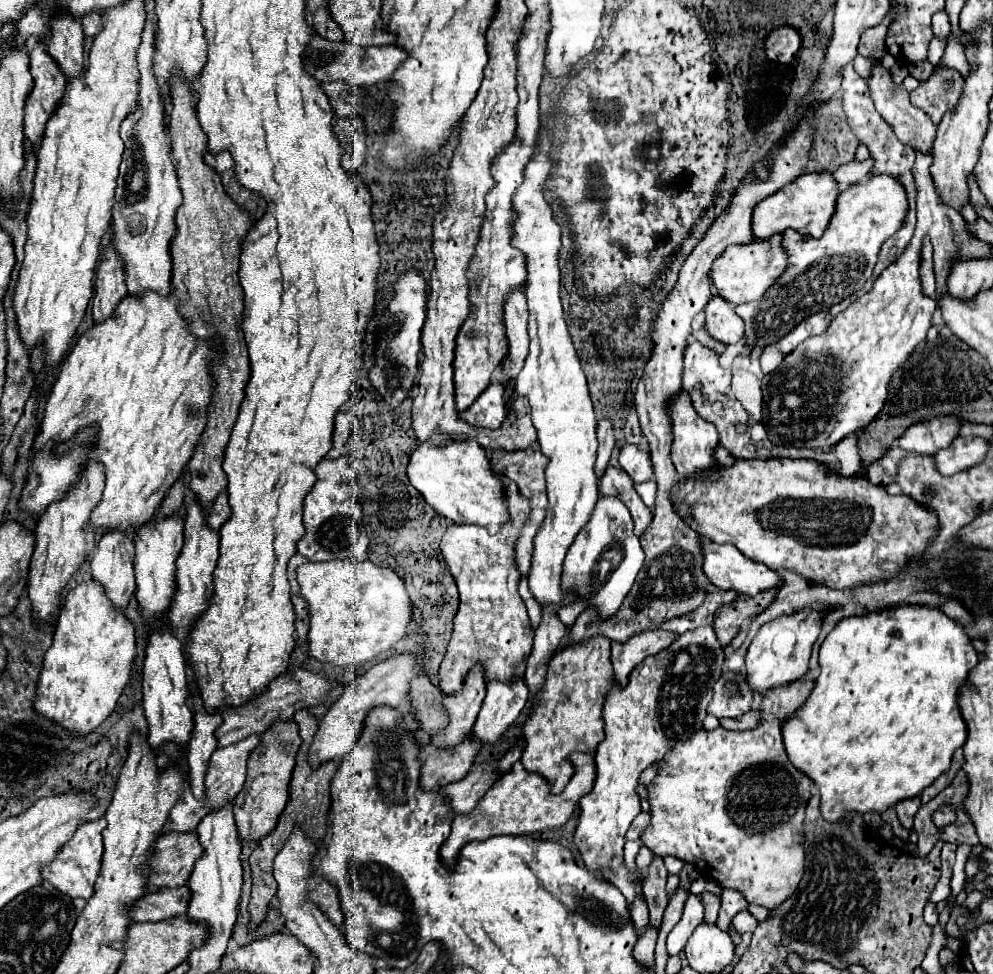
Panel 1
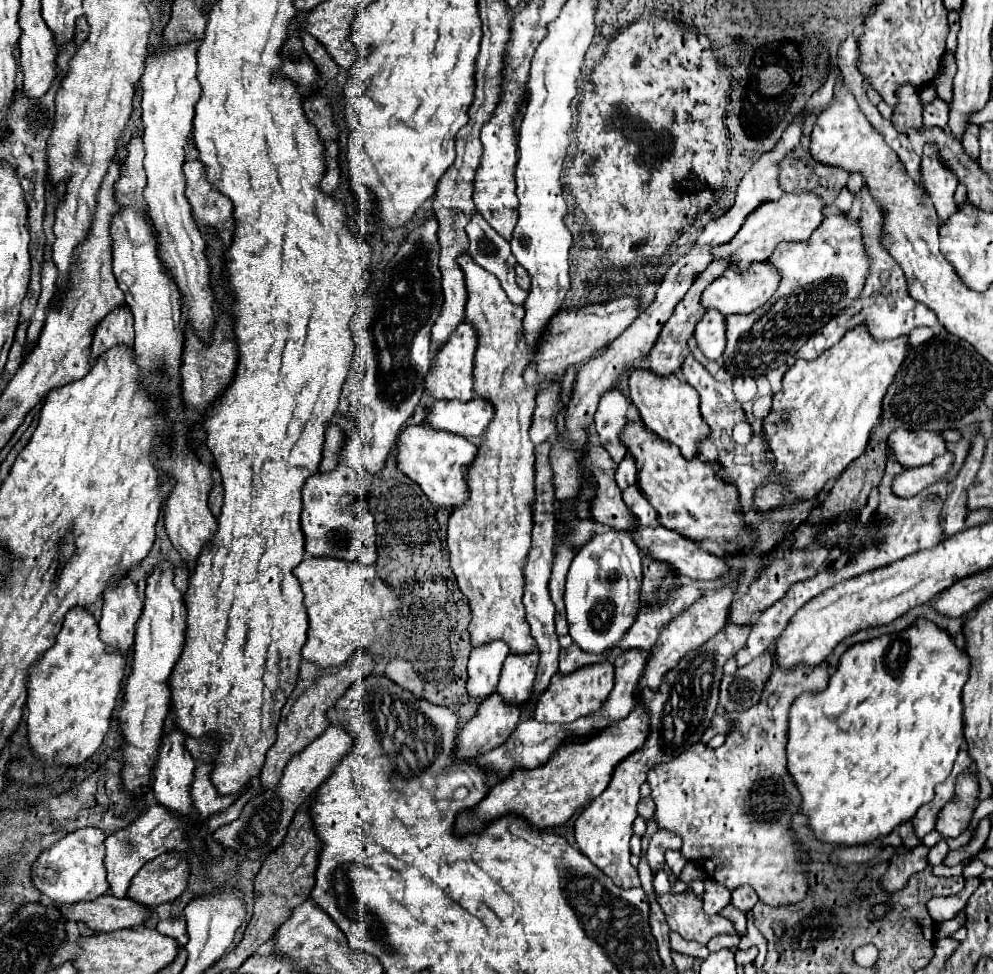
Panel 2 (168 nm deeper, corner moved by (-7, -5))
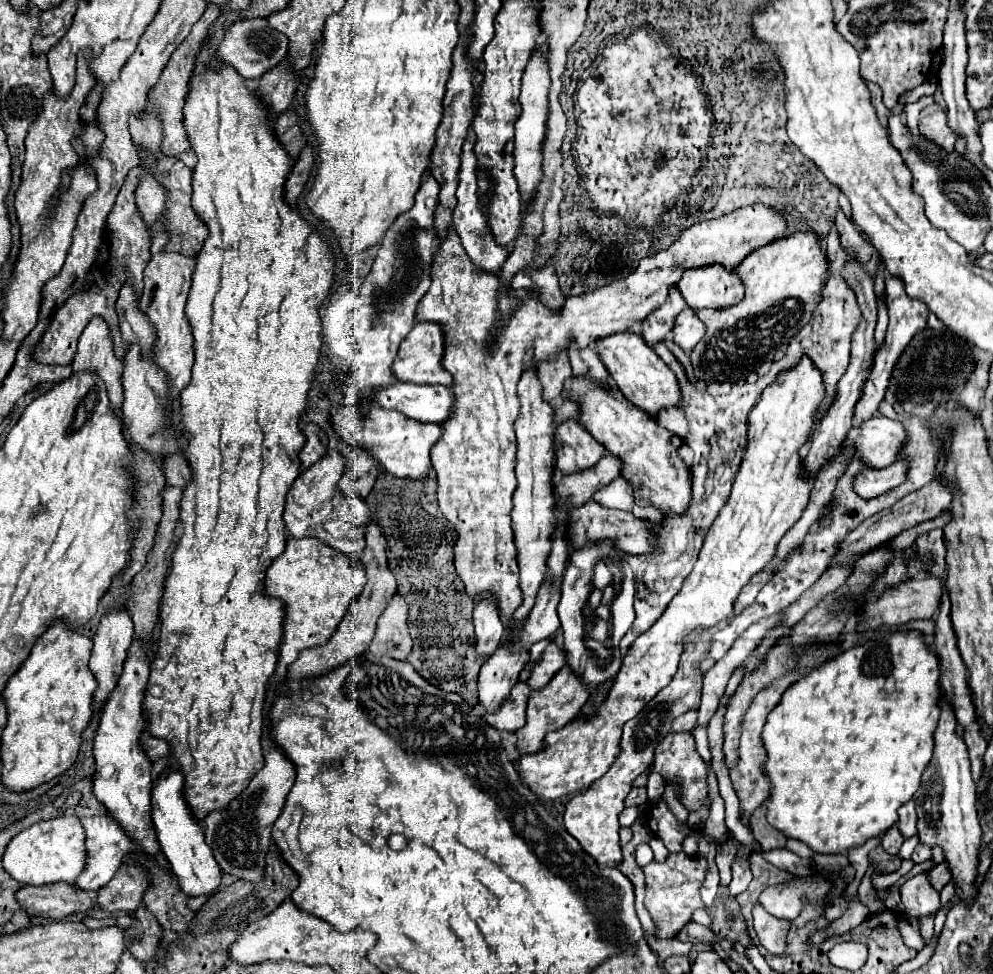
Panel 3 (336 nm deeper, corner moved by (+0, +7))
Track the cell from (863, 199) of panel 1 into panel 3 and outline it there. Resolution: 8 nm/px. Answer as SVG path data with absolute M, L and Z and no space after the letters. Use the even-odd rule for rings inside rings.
M794 233L790 237L772 241L762 249L750 253L734 273L740 277L744 285L744 299L738 305L726 309L700 309L696 315L706 325L706 335L694 347L690 361L694 367L694 375L698 381L710 383L738 383L744 381L748 373L756 371L762 363L772 363L776 349L788 345L788 341L810 321L814 307L820 301L820 293L824 289L822 275L828 275L826 255L820 249L820 241L814 233Z

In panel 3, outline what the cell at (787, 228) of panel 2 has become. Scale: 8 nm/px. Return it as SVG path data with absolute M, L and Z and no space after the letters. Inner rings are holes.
M752 205L752 207L742 207L742 209L738 209L738 211L730 213L730 215L724 215L724 217L720 217L720 219L704 221L704 223L692 225L692 227L686 229L686 231L678 237L678 241L672 243L666 251L660 251L660 253L654 255L654 257L642 259L642 261L638 263L638 267L636 267L628 277L618 279L618 281L610 283L608 287L600 287L600 289L594 289L594 291L584 293L584 295L578 295L578 297L566 297L564 307L562 307L560 313L554 313L554 311L550 311L548 307L544 307L544 305L540 303L540 299L538 299L534 293L526 291L526 289L520 289L518 293L516 293L516 291L510 291L512 295L520 297L522 303L520 303L520 307L512 313L510 321L508 321L504 327L500 327L498 333L496 333L498 365L492 365L492 349L494 349L494 345L488 345L488 339L492 339L492 327L494 327L494 319L496 319L496 315L498 315L498 287L500 287L500 281L498 281L498 277L486 275L484 271L482 271L482 275L478 273L476 265L470 261L470 257L466 257L466 251L462 249L462 243L458 241L458 233L454 233L454 227L448 227L448 237L440 243L440 247L438 247L436 253L434 253L434 265L432 265L432 271L430 271L432 285L430 285L428 293L422 297L422 301L420 301L418 307L416 307L416 319L418 319L418 321L438 323L438 325L442 327L442 331L444 331L442 367L444 367L446 371L450 371L452 377L454 377L454 385L450 387L450 389L452 389L452 395L454 395L454 407L452 407L448 419L440 425L440 427L442 427L442 437L434 443L430 455L432 455L432 467L434 467L436 473L438 473L438 503L440 503L440 511L442 511L442 515L454 525L454 529L456 529L456 533L458 533L458 541L456 541L456 547L454 547L454 553L456 553L456 561L454 561L454 563L456 563L456 573L458 573L460 579L464 581L466 593L468 593L472 599L478 599L480 591L490 591L490 593L496 597L496 601L498 601L498 607L500 607L502 617L508 619L508 625L512 623L512 613L514 613L514 609L522 603L522 593L520 593L520 589L518 589L518 561L516 561L516 549L514 549L514 533L512 533L510 511L512 511L512 493L514 493L514 489L516 489L516 475L514 475L514 465L516 465L516 435L514 435L514 421L518 419L518 413L520 413L520 401L518 401L518 397L516 397L516 385L518 385L520 375L522 375L522 357L524 357L524 351L534 349L534 361L540 361L540 359L556 357L560 351L568 349L572 337L574 337L574 341L576 341L578 347L588 347L588 345L594 343L598 337L606 337L606 335L612 335L612 333L622 333L622 331L626 331L626 329L630 329L630 327L642 323L654 309L658 309L658 307L666 301L666 295L668 295L670 285L676 285L676 283L678 283L678 277L682 277L684 271L694 269L694 267L702 267L702 265L712 265L712 263L720 263L722 267L726 267L726 269L730 271L730 269L734 269L734 265L738 265L738 261L742 261L748 253L752 253L754 249L758 249L758 247L762 247L762 245L768 245L774 237L778 237L778 235L784 231L784 223L786 223L786 221L782 221L782 217L780 217L776 211L766 209L764 205Z

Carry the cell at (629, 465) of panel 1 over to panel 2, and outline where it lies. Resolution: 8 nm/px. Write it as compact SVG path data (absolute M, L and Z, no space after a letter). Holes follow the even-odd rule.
M627 455L619 467L617 467L617 473L615 473L615 481L619 485L619 489L627 489L629 485L637 485L637 463L635 463L635 457L633 455Z

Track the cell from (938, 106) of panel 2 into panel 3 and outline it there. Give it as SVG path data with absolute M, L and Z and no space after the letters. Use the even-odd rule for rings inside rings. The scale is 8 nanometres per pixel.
M922 97L920 101L910 103L910 105L904 107L906 119L908 119L908 127L910 127L910 129L916 129L916 127L918 127L920 111L922 111L924 107L932 105L932 103L934 103L934 97Z

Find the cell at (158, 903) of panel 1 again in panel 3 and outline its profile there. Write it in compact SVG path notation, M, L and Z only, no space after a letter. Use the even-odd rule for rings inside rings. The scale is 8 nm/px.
M50 883L42 887L22 885L16 891L18 903L30 917L64 919L76 911L86 911L96 905L94 891L80 891L70 883Z

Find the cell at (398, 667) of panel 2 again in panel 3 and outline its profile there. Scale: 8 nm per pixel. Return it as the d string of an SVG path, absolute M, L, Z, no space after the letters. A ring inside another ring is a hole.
M396 591L394 597L386 603L386 609L382 611L376 623L376 635L368 651L378 657L388 655L388 657L404 661L412 645L406 619L408 619L408 605L404 597Z

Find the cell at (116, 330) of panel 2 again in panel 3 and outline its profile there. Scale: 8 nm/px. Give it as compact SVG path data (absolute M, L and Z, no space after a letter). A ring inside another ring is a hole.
M92 319L86 329L82 331L78 339L78 351L72 361L72 373L84 373L92 371L96 373L108 391L110 409L114 413L120 411L124 401L124 389L122 389L122 361L114 357L110 331L106 331L106 323L100 319Z

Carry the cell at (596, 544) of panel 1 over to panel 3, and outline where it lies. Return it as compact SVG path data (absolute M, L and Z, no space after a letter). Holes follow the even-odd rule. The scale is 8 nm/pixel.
M588 545L572 553L570 567L562 581L562 599L558 603L560 629L564 633L566 665L586 685L588 693L596 693L608 681L614 681L622 655L618 649L620 639L634 623L634 577L628 563L620 557L614 545ZM598 563L604 563L612 571L612 583L598 591L594 585L594 573Z

